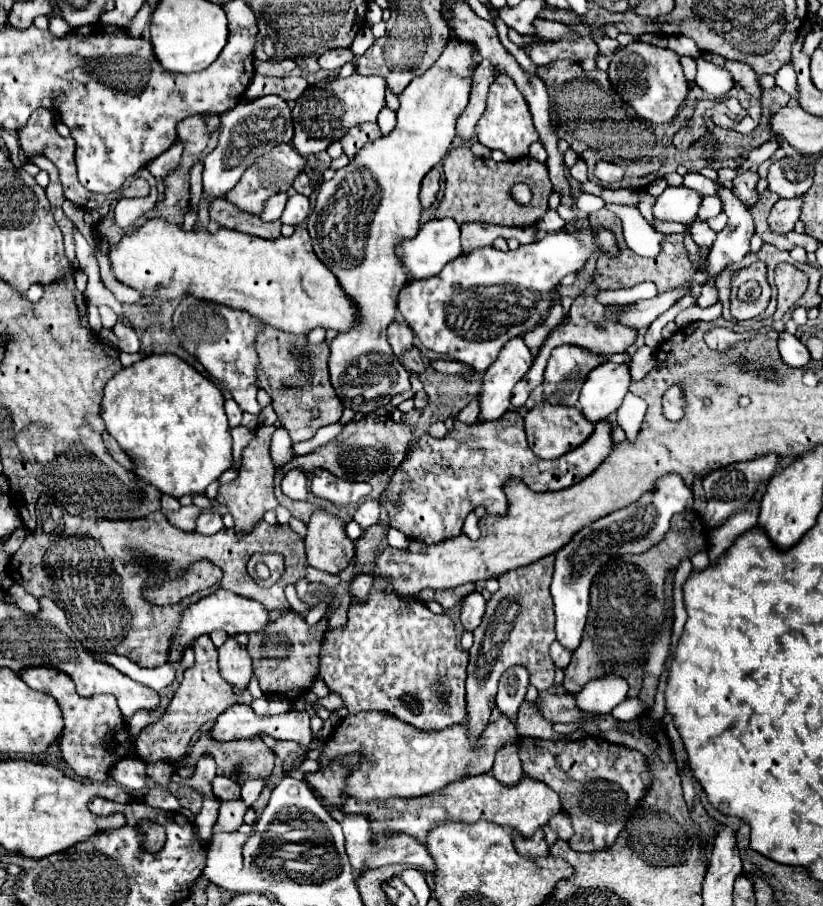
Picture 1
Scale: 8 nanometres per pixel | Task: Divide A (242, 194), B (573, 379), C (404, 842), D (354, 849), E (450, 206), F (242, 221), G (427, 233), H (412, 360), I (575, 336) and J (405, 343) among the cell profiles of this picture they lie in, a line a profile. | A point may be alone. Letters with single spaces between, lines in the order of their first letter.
A
B
C D
E
F
G
H
I
J

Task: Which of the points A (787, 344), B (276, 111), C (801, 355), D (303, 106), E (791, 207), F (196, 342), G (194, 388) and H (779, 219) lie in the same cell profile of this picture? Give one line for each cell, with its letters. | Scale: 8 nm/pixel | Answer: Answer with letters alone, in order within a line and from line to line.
A C
B
D
E H
F
G

